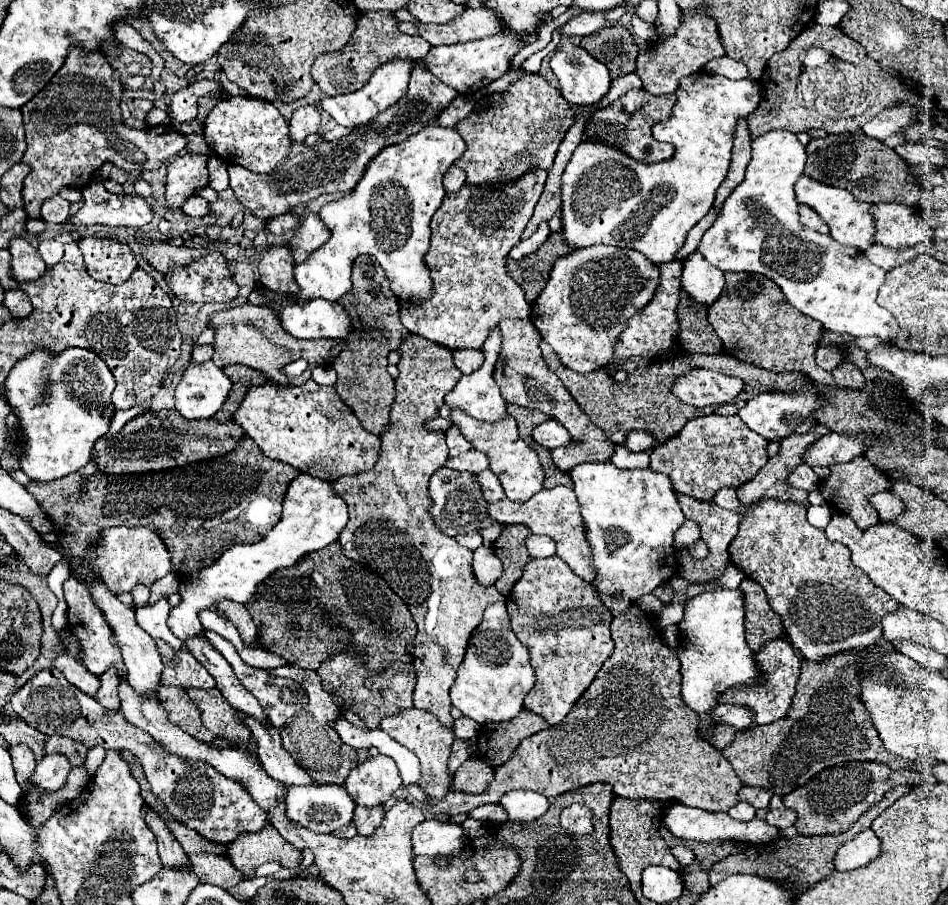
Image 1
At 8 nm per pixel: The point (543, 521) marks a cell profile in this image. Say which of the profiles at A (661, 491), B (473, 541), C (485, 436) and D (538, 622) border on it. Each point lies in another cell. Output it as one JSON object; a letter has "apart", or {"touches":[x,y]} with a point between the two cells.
{"A":{"touches":[585,533]},"B":"apart","C":{"touches":[526,500]},"D":{"touches":[573,569]}}

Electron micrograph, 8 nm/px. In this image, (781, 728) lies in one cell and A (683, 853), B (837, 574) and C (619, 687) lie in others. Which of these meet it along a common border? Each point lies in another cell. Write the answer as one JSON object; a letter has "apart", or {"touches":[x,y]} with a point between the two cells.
{"A":"apart","B":{"touches":[830,657]},"C":{"touches":[731,766]}}

